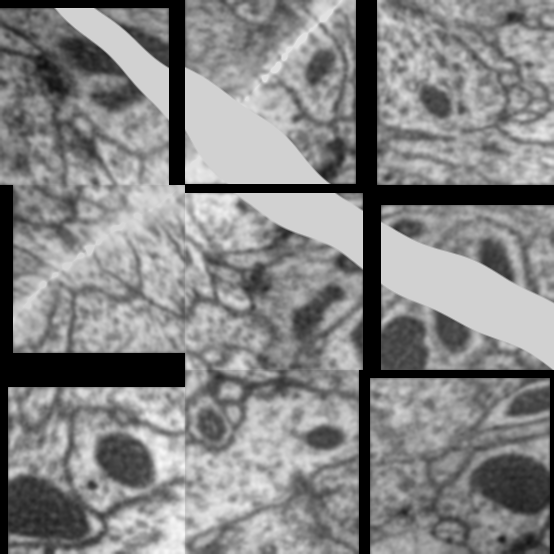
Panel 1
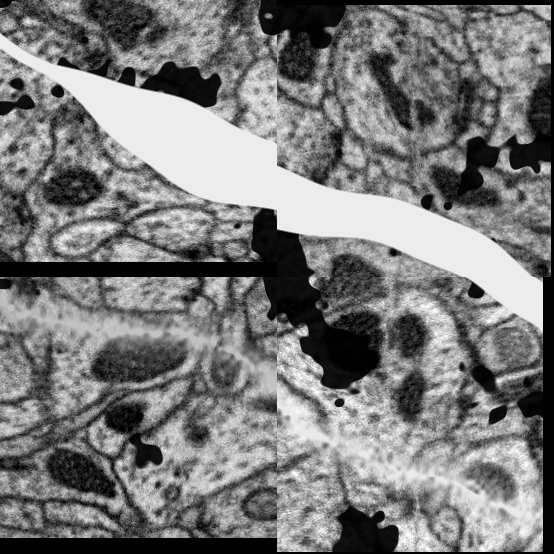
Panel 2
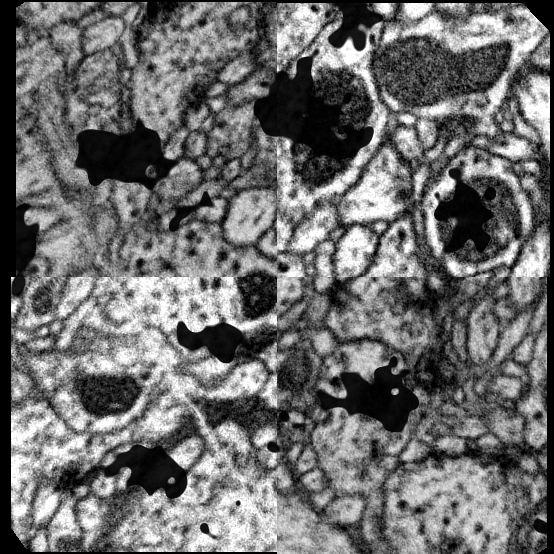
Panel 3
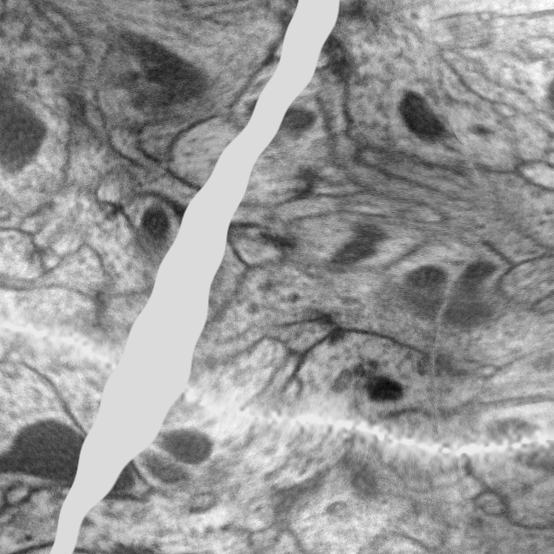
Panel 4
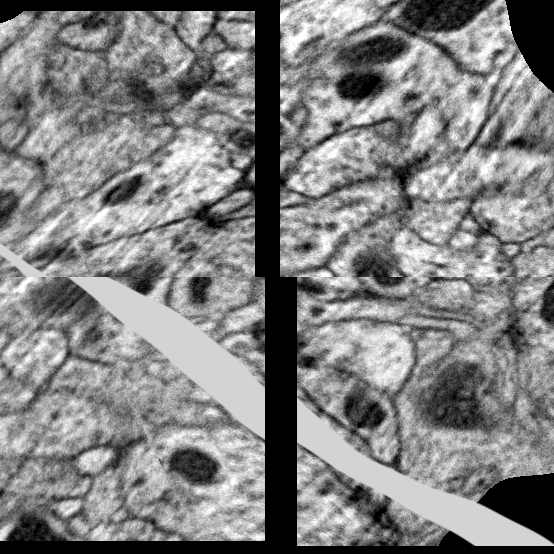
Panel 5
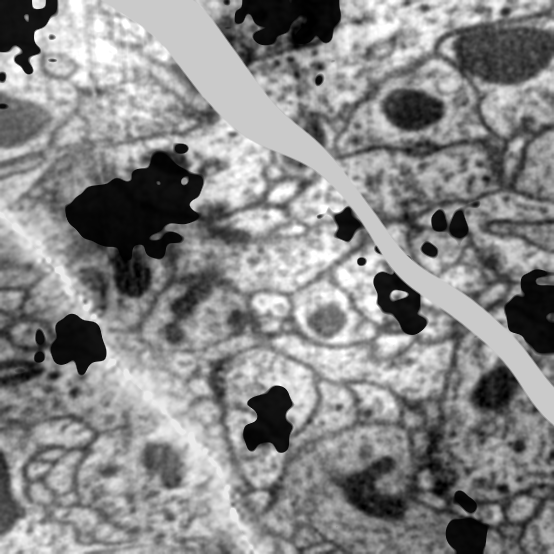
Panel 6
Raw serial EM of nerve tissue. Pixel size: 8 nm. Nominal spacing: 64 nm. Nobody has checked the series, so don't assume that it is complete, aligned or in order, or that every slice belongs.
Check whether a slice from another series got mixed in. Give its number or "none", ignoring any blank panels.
3

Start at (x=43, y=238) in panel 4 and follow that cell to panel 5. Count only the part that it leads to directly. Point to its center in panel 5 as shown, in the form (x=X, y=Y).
(x=474, y=274)

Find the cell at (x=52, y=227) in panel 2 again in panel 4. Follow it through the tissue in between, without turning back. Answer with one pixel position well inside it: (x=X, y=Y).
(x=88, y=165)

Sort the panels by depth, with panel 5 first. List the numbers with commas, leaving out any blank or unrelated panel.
5, 4, 6, 1, 2

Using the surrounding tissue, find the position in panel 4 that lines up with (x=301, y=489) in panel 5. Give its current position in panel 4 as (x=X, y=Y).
(x=379, y=83)

